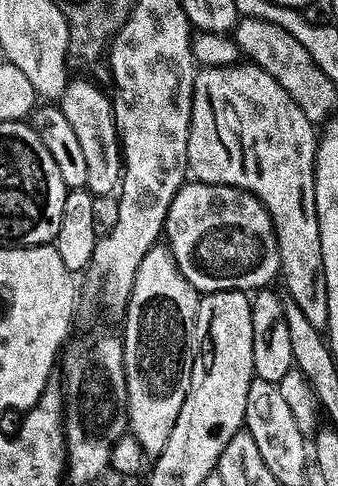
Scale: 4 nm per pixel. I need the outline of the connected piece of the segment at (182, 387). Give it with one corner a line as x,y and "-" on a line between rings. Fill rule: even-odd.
168,245
152,246
135,272
135,284
123,311
128,433
139,440
149,456
164,452
188,394
198,301
199,291
179,272

